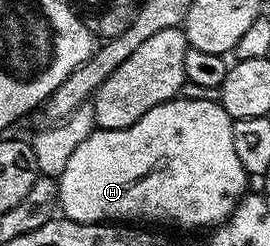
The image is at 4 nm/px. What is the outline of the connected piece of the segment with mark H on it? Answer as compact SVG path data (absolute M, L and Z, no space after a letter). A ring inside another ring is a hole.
M179 96L152 108L152 112L144 112L144 116L128 128L95 129L72 153L63 174L56 179L61 213L73 222L126 224L138 220L134 218L143 218L146 224L163 222L182 230L220 226L248 190L246 169L236 157L236 148L232 144L233 127L234 119L228 116L221 101Z

